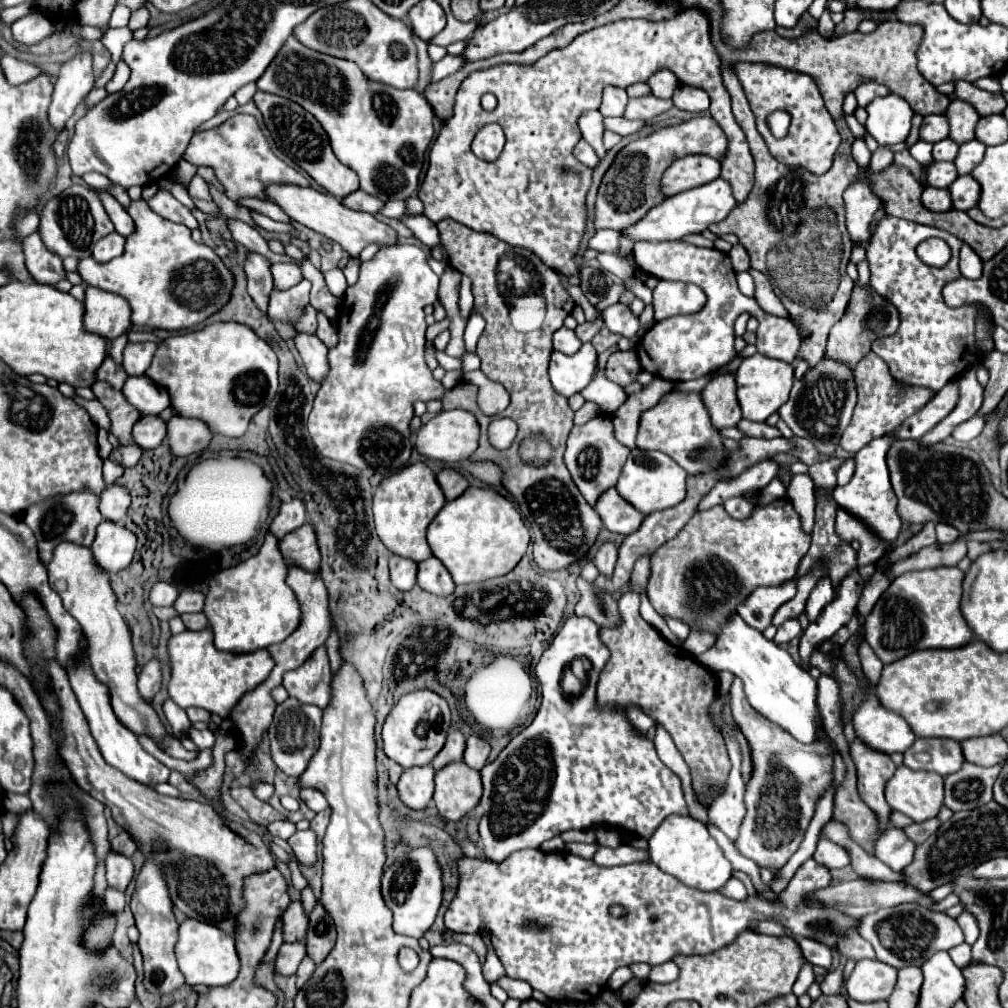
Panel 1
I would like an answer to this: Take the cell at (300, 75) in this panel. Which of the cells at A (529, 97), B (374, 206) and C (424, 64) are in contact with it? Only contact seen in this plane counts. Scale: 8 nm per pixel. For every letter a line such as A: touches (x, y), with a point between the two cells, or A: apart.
A: touches (422, 175)
B: touches (371, 195)
C: touches (418, 91)

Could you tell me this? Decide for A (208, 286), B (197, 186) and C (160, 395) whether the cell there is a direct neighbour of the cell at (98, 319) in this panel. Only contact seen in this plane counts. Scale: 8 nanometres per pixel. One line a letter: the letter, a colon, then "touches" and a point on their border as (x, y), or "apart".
A: touches (118, 295)
B: apart
C: apart

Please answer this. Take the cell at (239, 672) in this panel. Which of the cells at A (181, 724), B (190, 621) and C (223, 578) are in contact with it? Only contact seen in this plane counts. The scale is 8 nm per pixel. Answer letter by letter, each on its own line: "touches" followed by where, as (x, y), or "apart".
A: touches (177, 704)
B: touches (197, 630)
C: touches (231, 651)

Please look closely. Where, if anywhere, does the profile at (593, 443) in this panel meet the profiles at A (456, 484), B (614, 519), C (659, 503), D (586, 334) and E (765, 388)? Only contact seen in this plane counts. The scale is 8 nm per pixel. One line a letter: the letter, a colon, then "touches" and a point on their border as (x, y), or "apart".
A: apart
B: touches (603, 493)
C: touches (622, 468)
D: apart
E: apart

